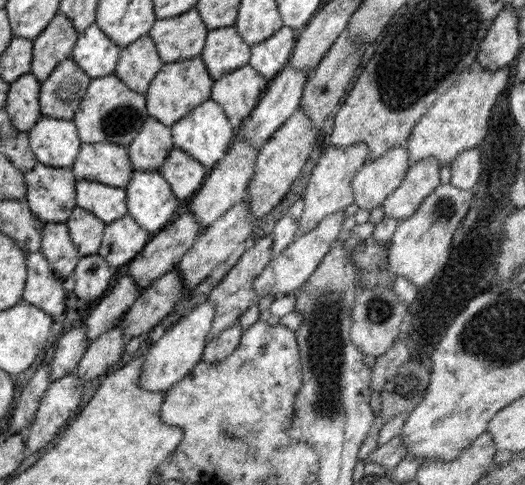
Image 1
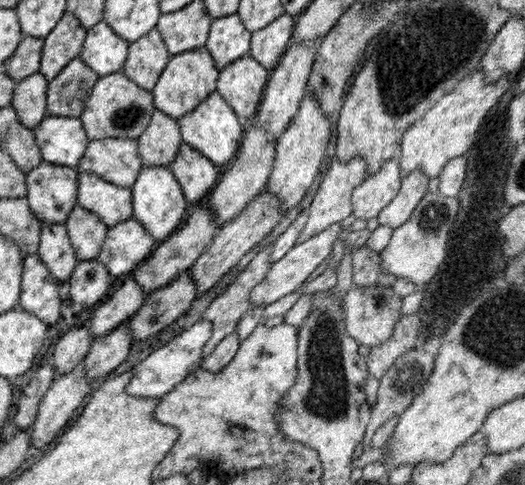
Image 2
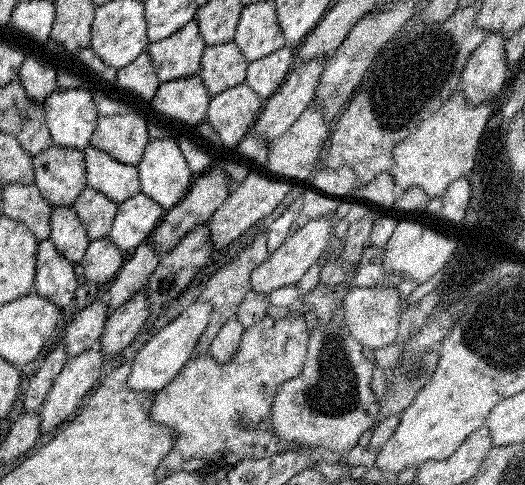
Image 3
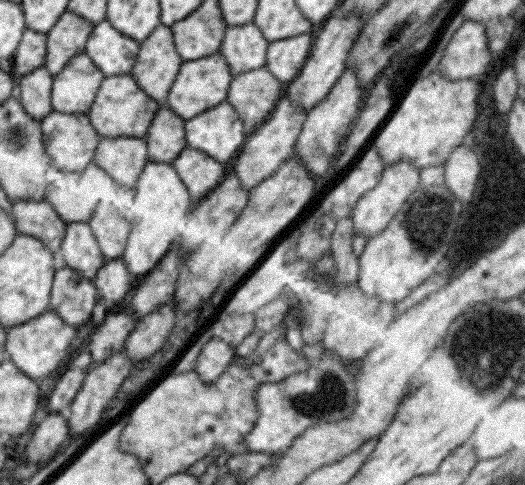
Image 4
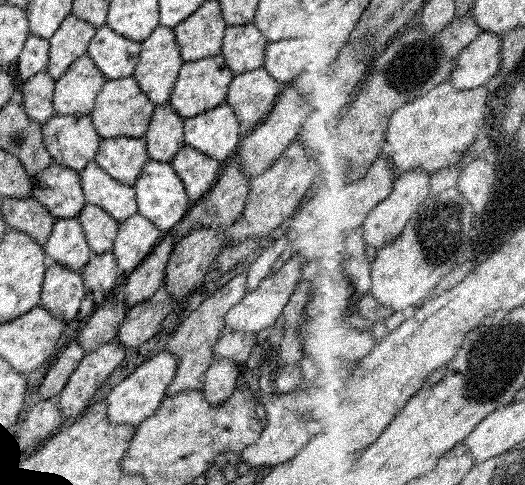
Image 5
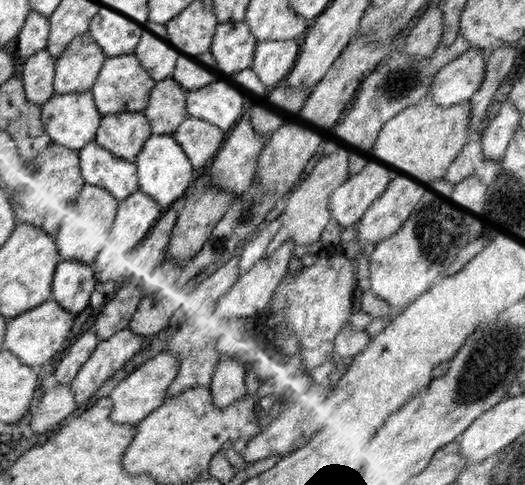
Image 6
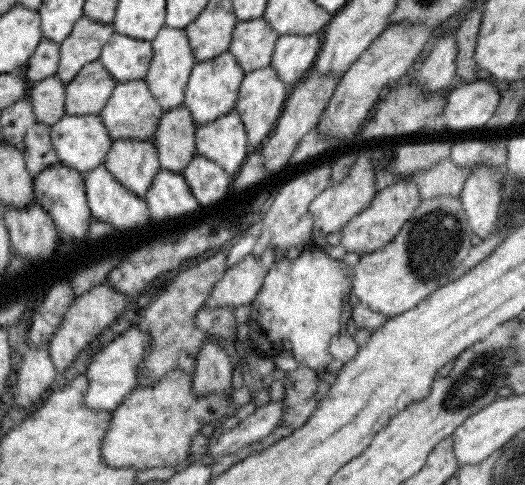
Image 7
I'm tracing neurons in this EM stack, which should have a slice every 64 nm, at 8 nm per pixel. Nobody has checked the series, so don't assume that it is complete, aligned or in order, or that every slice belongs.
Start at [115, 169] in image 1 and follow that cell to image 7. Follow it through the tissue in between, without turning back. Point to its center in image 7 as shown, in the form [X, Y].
[132, 163]

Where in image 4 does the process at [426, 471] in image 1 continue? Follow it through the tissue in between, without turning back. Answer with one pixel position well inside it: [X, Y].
[449, 477]

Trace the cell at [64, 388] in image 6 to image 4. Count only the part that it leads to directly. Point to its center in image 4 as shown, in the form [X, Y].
[48, 438]

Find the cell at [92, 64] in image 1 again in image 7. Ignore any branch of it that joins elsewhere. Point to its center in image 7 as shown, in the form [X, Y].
[127, 59]

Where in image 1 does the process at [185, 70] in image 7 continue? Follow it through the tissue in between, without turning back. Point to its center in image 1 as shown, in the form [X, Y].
[139, 63]

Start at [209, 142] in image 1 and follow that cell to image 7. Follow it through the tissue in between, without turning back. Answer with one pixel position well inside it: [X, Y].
[227, 142]

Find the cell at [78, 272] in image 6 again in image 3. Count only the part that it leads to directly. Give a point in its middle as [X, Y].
[55, 278]

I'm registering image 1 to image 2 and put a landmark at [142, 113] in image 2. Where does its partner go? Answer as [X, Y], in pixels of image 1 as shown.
[137, 116]

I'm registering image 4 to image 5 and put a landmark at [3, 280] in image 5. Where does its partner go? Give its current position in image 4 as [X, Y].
[15, 283]

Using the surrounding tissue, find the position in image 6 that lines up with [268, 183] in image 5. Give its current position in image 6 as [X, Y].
[269, 154]

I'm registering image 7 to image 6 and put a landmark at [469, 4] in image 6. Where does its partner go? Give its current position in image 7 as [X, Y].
[485, 29]

